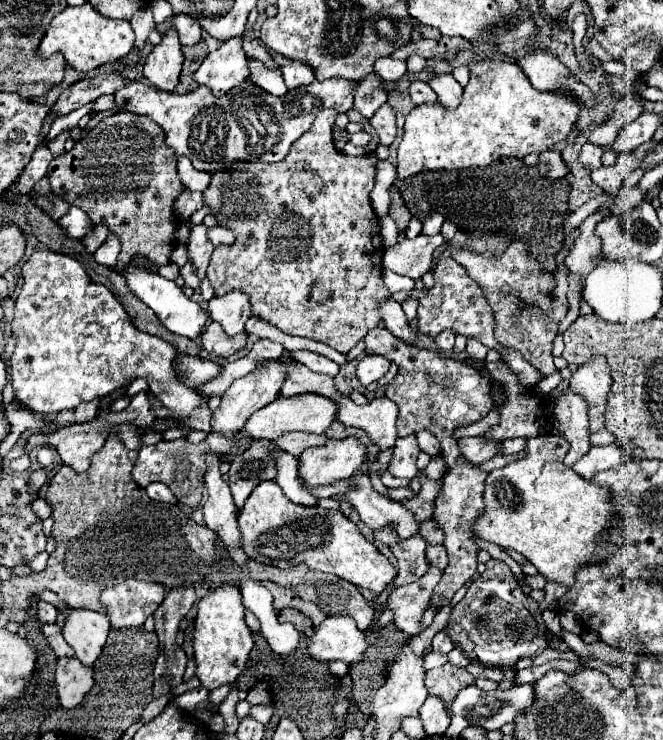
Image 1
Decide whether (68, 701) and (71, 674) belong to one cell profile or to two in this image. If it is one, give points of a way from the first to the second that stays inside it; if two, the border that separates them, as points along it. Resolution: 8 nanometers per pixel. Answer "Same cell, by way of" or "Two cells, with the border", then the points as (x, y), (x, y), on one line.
Same cell, by way of (61, 687)

